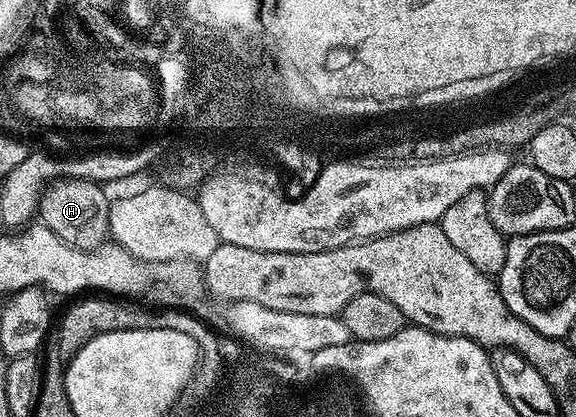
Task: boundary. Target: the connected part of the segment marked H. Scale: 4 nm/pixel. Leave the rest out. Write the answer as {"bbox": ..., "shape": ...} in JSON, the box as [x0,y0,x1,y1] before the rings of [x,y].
{"bbox":[38,178,111,250],"shape":[[[61,178],[52,181],[39,198],[38,221],[57,232],[57,236],[61,236],[61,240],[65,240],[70,246],[82,250],[96,250],[109,238],[111,202],[102,189],[104,187],[100,183],[89,178]]]}

